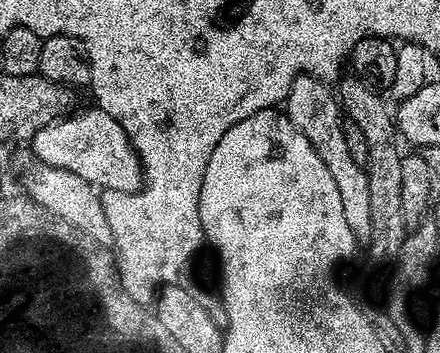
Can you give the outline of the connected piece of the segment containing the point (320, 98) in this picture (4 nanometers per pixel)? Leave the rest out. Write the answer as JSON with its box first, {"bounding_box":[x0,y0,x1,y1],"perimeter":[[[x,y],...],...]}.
{"bounding_box":[284,74,372,240],"perimeter":[[[299,74],[292,81],[291,90],[284,101],[284,113],[290,122],[310,140],[312,147],[329,161],[328,170],[334,176],[339,195],[342,196],[346,222],[357,239],[364,240],[370,236],[372,230],[367,174],[363,165],[360,162],[358,164],[350,155],[350,148],[341,128],[344,118],[339,108],[339,99],[329,85],[312,74]]]}

